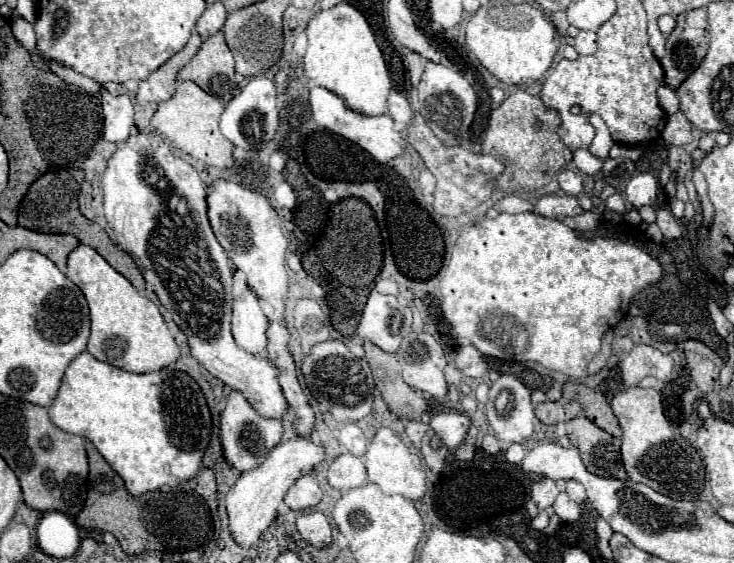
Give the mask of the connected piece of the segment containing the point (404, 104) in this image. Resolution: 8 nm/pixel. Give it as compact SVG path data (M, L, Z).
M395 90L389 94L389 116L399 124L407 124L413 118L413 110L411 110L409 100Z

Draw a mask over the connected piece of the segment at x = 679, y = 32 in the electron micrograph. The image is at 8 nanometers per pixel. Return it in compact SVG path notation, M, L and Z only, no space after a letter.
M695 8L679 14L675 30L667 38L667 54L661 60L665 84L677 88L705 58L709 48L707 10Z

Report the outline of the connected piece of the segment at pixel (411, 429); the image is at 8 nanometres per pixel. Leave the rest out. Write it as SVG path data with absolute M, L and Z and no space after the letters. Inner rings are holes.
M417 420L407 422L407 426L405 426L405 432L407 432L409 440L411 440L415 446L421 444L421 438L423 438L423 434L425 434L427 430L429 430L429 426L427 426L425 422L417 422Z

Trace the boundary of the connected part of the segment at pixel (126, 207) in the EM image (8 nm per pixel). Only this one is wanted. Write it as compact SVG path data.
M135 130L107 162L107 170L103 174L103 194L105 218L117 236L119 246L133 258L143 278L153 284L159 302L173 314L173 322L185 332L191 356L197 358L209 374L229 384L233 390L243 392L259 414L267 418L283 418L289 408L277 384L275 366L265 358L239 348L231 336L231 264L207 224L207 186L199 178L197 170L175 156L163 136Z

